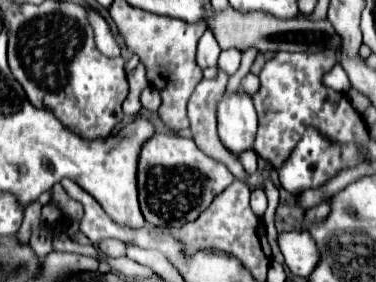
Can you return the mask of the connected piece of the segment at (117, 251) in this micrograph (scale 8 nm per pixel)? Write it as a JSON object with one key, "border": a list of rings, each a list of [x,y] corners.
{"border":[[[103,240],[103,242],[99,242],[99,250],[109,258],[125,256],[125,244],[119,240]]]}

